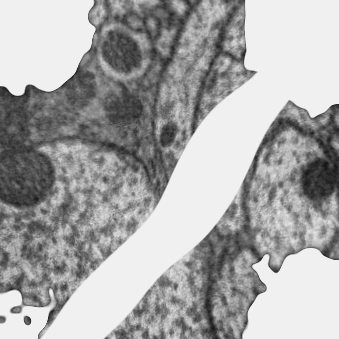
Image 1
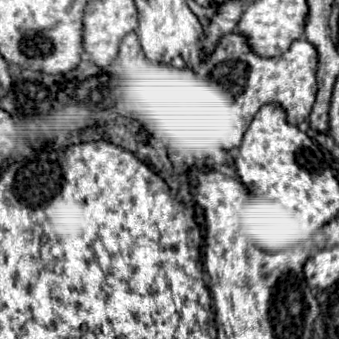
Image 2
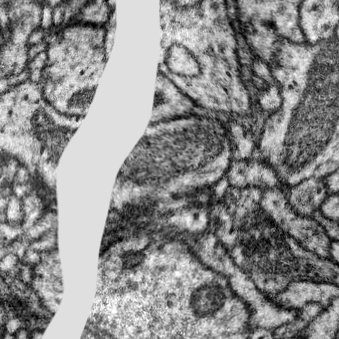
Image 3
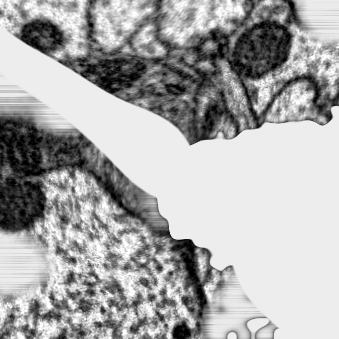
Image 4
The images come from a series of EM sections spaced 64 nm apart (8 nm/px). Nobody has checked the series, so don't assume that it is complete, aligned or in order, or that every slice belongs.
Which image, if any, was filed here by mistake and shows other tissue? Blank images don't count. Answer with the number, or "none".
3

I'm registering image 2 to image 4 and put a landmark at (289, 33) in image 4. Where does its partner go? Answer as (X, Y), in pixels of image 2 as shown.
(253, 62)

